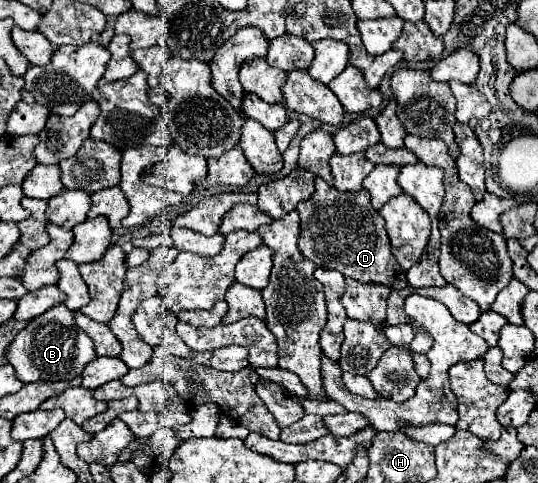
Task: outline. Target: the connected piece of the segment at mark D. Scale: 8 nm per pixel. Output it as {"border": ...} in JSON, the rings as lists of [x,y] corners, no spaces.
{"border":[[[317,177],[315,193],[297,205],[297,213],[301,217],[299,251],[305,259],[317,267],[341,271],[359,283],[381,283],[393,291],[407,287],[407,281],[397,281],[403,279],[403,271],[391,255],[385,221],[373,209],[365,189],[359,193],[341,193]]]}

